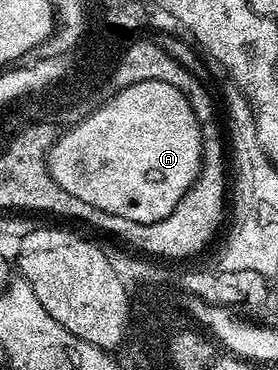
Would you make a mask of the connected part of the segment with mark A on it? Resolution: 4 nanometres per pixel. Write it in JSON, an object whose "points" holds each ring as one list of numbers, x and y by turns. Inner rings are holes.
{"points":[[146,81,136,83,134,86,121,89,120,92,113,92,109,101,105,100,98,109,85,118,71,126,67,131,61,132,60,138,52,144,52,149,48,152,48,170,52,178,62,187,62,191,70,191,70,195,75,195,85,203,94,203,98,210,109,212,112,217,121,217,126,220,133,220,134,223,143,225,158,223,162,219,169,217,178,207,178,203,191,191,192,185,200,177,200,164,202,163,202,151,204,150,204,140,200,130,200,120,196,118,196,112,192,109,192,104,178,91,178,87,170,87,170,83,165,81]]}

